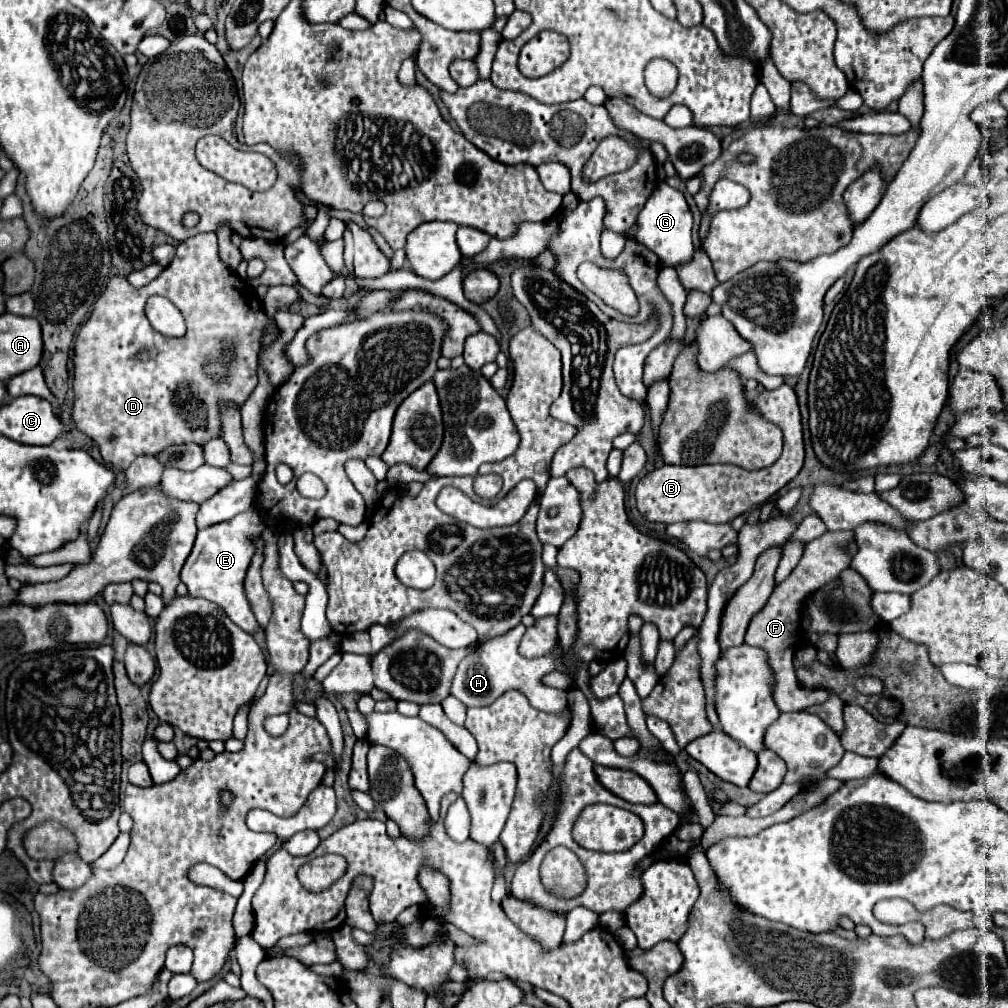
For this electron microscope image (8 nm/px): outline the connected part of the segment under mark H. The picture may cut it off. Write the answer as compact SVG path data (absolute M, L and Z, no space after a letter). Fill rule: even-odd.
M519 624L507 634L495 636L483 644L477 646L477 650L469 656L465 656L459 664L457 676L453 680L451 692L457 700L461 700L465 706L491 706L503 692L511 688L519 688L525 692L530 704L541 711L561 712L567 706L567 692L555 690L543 684L543 677L557 668L555 656L543 656L540 659L528 660L519 654L519 642L525 634L525 626Z

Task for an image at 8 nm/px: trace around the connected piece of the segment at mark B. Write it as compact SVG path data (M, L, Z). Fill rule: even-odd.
M783 384L777 390L765 390L753 400L757 412L761 412L769 422L777 424L785 436L783 456L765 470L743 470L731 464L709 464L709 466L661 466L649 472L637 490L639 510L647 520L711 520L711 522L731 522L735 516L749 512L751 508L767 502L777 494L787 482L791 482L805 460L803 426L797 394L791 386Z

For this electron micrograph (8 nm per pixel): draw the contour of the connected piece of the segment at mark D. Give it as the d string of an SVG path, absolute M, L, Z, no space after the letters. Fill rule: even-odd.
M207 232L207 234L197 234L197 236L191 236L187 238L183 244L177 246L177 254L173 258L173 262L163 270L163 274L159 278L155 278L151 284L143 286L143 288L133 288L125 276L113 276L107 284L107 288L103 290L101 298L95 302L93 306L93 312L89 316L89 320L81 326L79 334L77 334L77 342L75 342L75 356L73 356L73 362L75 362L75 378L73 378L73 388L75 388L75 402L73 402L73 422L75 422L75 428L79 428L81 432L85 432L87 436L91 436L97 444L99 444L99 450L101 450L101 456L105 462L109 462L111 466L117 466L121 470L127 470L131 466L131 462L141 456L143 452L151 452L151 454L157 454L161 452L163 448L171 446L171 444L189 444L189 442L195 442L195 444L207 444L209 440L213 438L221 438L222 428L220 420L219 402L232 402L239 408L243 406L250 394L255 390L257 386L257 352L259 352L259 346L261 346L261 340L263 340L263 334L265 334L265 328L269 324L275 324L275 318L269 316L267 312L263 312L263 304L261 300L257 298L253 286L249 286L247 282L243 282L237 272L233 272L231 268L227 268L223 264L223 260L219 258L219 248L217 248L217 236L213 232ZM153 294L161 294L165 298L169 298L179 310L181 314L185 316L187 320L187 332L185 336L181 338L167 338L163 334L159 334L157 330L151 328L147 316L145 316L145 302L149 296ZM221 354L227 354L233 358L233 362L237 362L237 372L231 372L221 384L211 380L205 372L203 372L203 362L211 356L211 358L217 358Z

